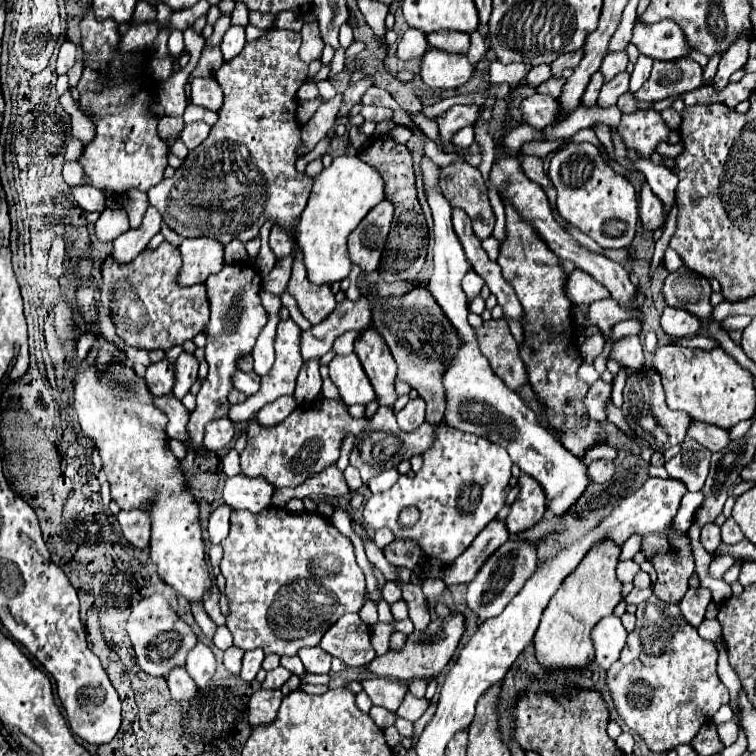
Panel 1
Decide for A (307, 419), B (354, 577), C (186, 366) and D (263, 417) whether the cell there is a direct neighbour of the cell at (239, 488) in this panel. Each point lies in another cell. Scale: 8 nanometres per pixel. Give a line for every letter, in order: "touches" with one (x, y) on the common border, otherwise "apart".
A: touches (259, 476)
B: touches (251, 511)
C: apart
D: apart

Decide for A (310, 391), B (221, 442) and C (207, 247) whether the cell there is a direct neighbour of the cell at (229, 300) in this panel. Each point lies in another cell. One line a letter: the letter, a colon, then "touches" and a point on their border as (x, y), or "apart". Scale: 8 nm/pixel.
A: apart
B: touches (206, 424)
C: touches (214, 273)

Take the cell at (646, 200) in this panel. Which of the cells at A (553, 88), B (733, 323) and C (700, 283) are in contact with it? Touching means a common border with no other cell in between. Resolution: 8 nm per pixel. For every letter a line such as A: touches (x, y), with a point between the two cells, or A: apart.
A: apart
B: apart
C: apart

